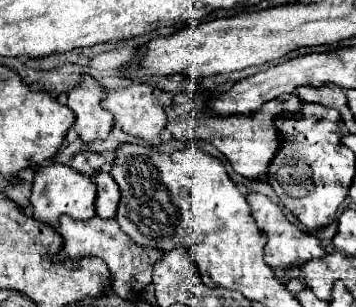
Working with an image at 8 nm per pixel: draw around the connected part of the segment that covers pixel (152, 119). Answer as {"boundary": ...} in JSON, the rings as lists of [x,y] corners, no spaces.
{"boundary":[[[133,81],[129,87],[123,89],[111,89],[107,91],[107,97],[101,101],[101,105],[105,109],[111,109],[113,117],[115,117],[115,125],[121,127],[125,133],[135,135],[145,139],[147,143],[161,143],[159,133],[167,123],[167,115],[165,115],[165,107],[171,105],[171,95],[157,89],[155,85],[147,85],[141,81]]]}

